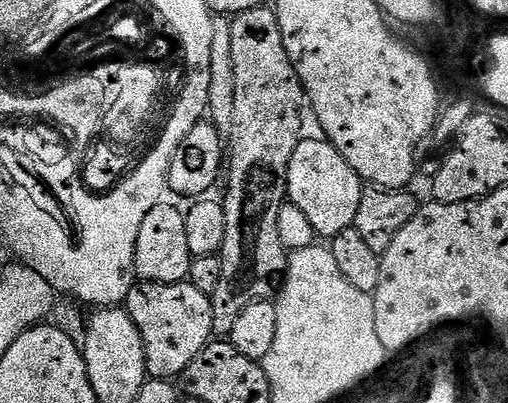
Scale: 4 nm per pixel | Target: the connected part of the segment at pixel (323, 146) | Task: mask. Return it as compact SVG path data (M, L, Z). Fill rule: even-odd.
M303 138L299 140L296 150L292 150L292 162L288 162L286 195L289 203L295 204L307 216L308 222L312 222L312 230L315 234L319 237L332 238L344 230L353 228L356 210L360 210L364 182L356 174L356 170L352 170L352 166L348 166L348 162L344 162L344 158L340 154L340 150L336 150L336 146L332 146L325 138L317 139Z

